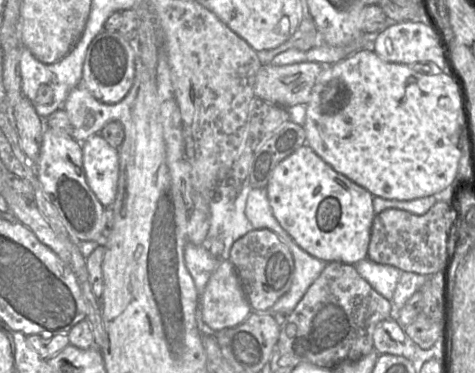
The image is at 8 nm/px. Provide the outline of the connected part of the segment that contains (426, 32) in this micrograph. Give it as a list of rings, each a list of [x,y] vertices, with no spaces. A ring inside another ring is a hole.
[[[398,22],[382,31],[370,47],[384,61],[406,64],[413,70],[426,75],[448,74],[438,38],[427,23]]]

